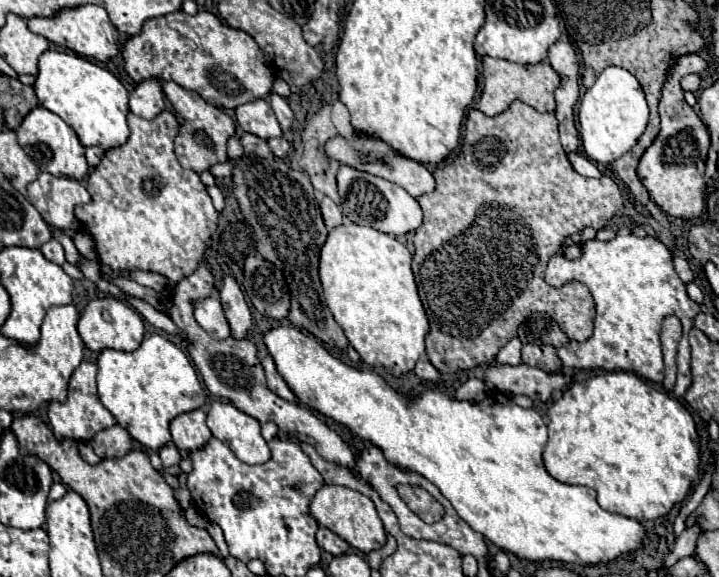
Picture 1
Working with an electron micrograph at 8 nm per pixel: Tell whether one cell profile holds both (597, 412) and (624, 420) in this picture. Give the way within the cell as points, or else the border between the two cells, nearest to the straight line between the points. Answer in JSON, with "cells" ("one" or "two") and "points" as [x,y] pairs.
{"cells":"one","points":[[610,414]]}

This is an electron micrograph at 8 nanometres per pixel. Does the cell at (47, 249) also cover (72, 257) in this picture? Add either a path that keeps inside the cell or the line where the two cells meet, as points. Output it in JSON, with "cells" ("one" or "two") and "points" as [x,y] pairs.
{"cells":"two","points":[[53,238],[56,238],[60,242],[60,245],[62,245],[62,247],[64,248],[66,262]]}

